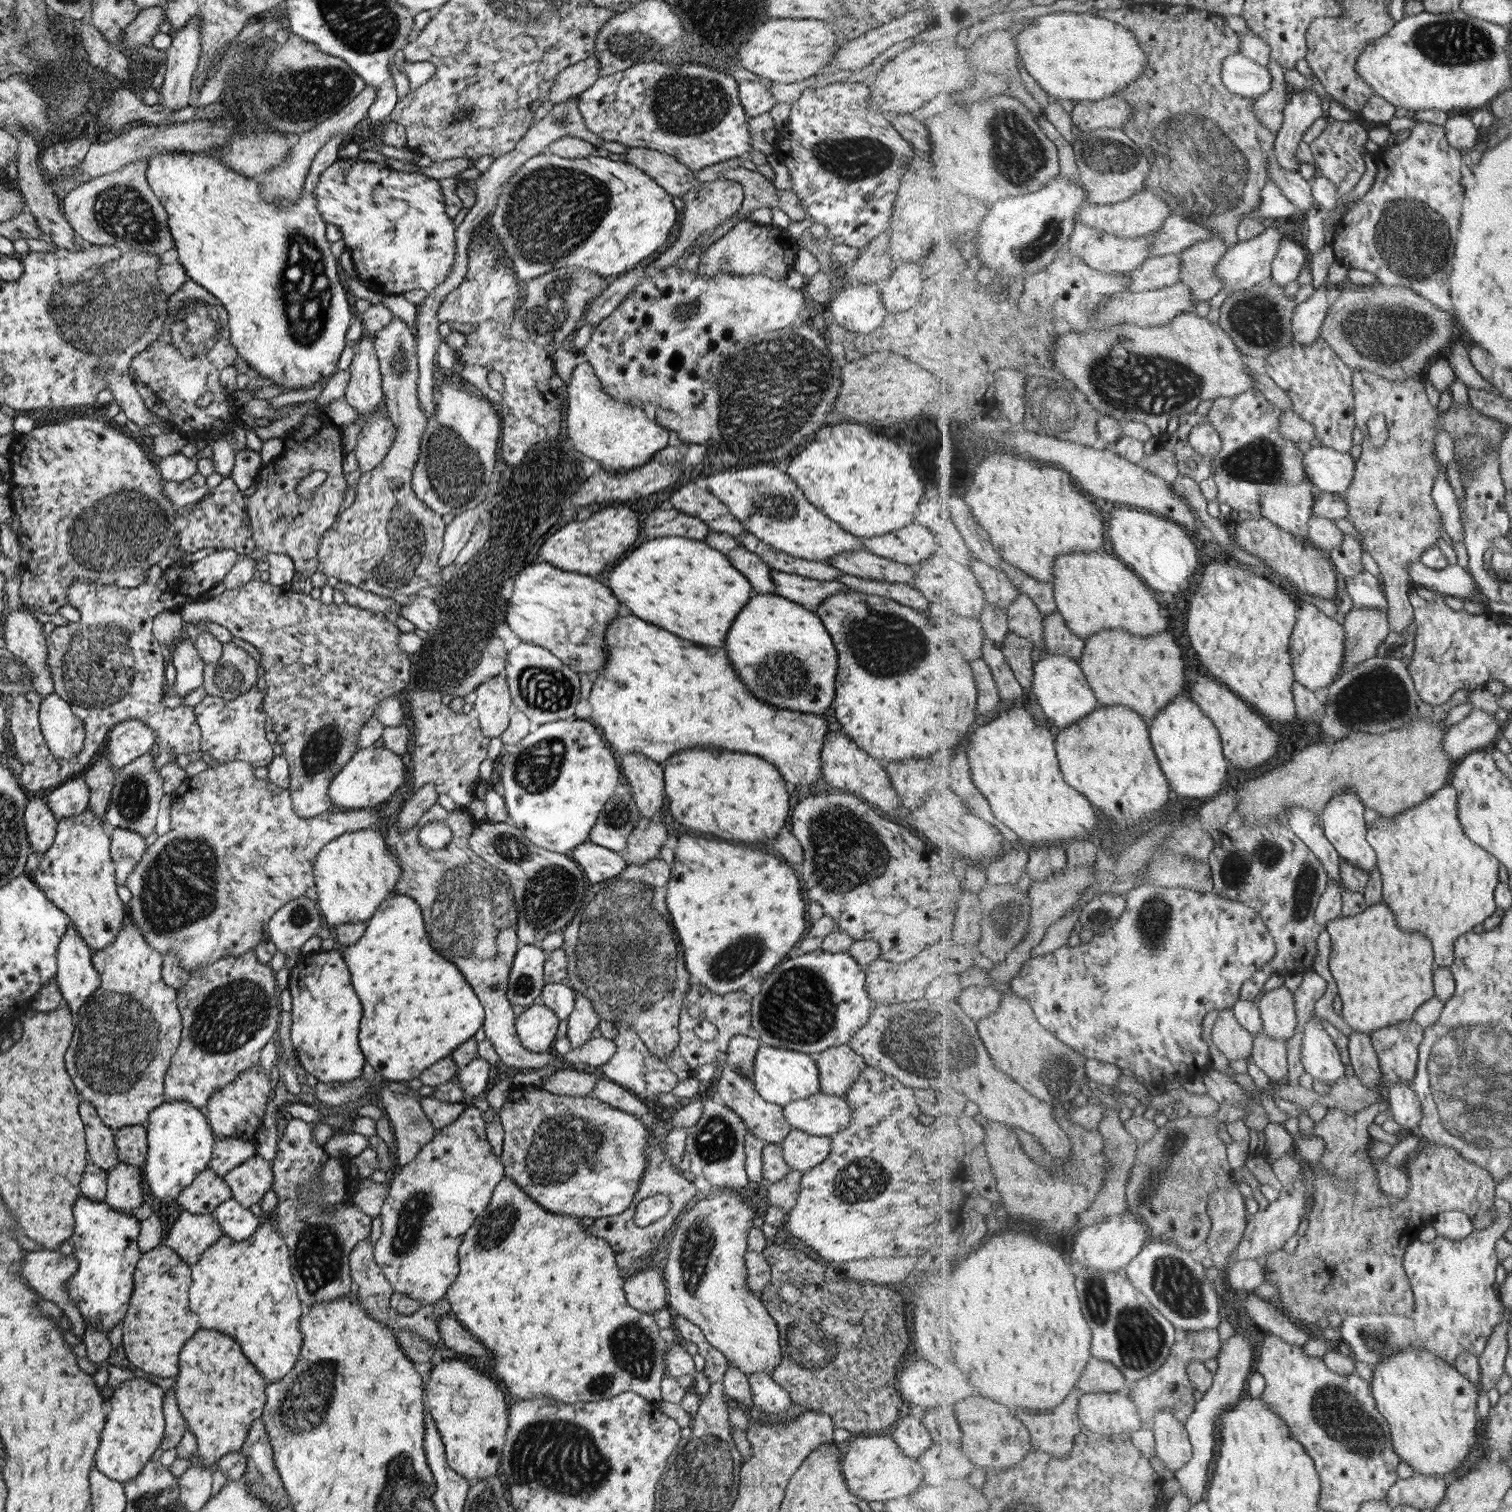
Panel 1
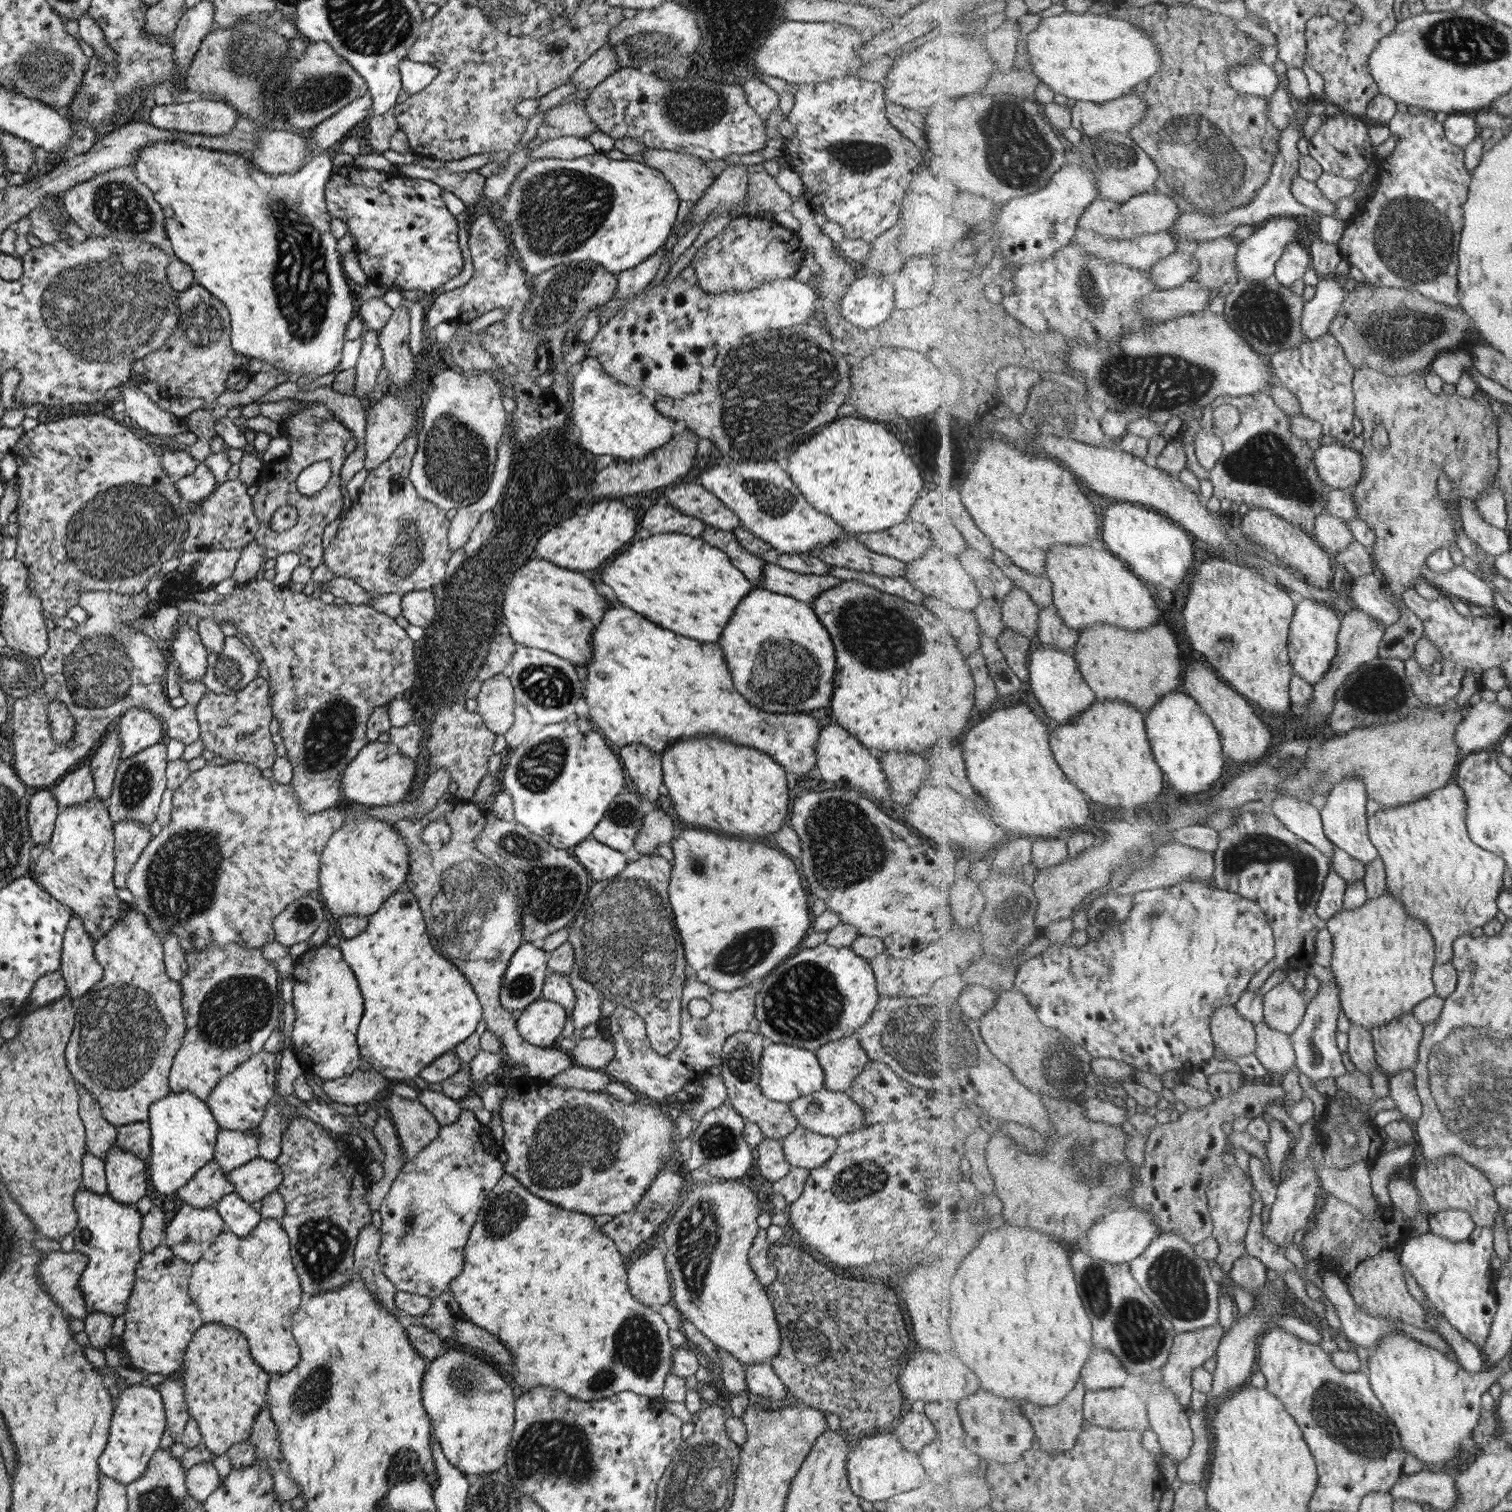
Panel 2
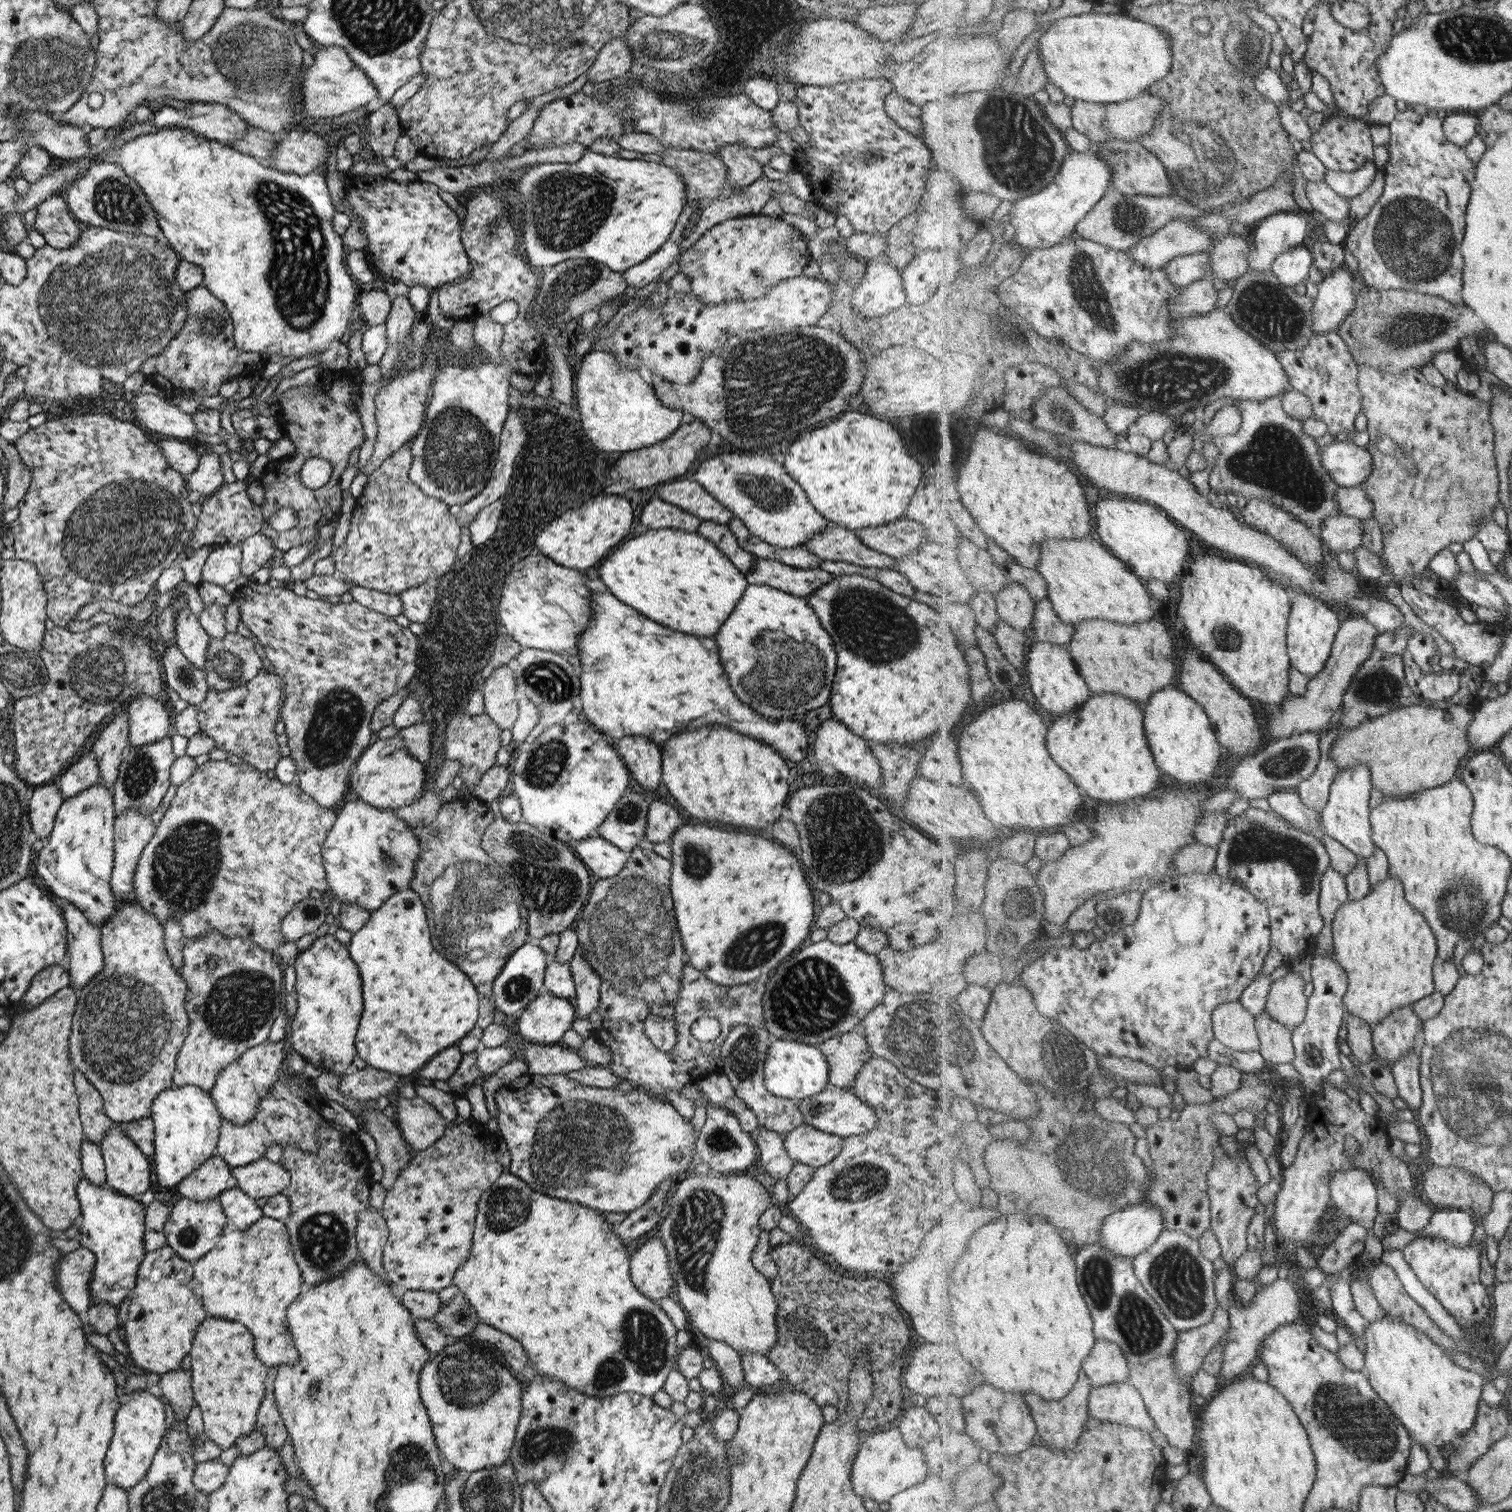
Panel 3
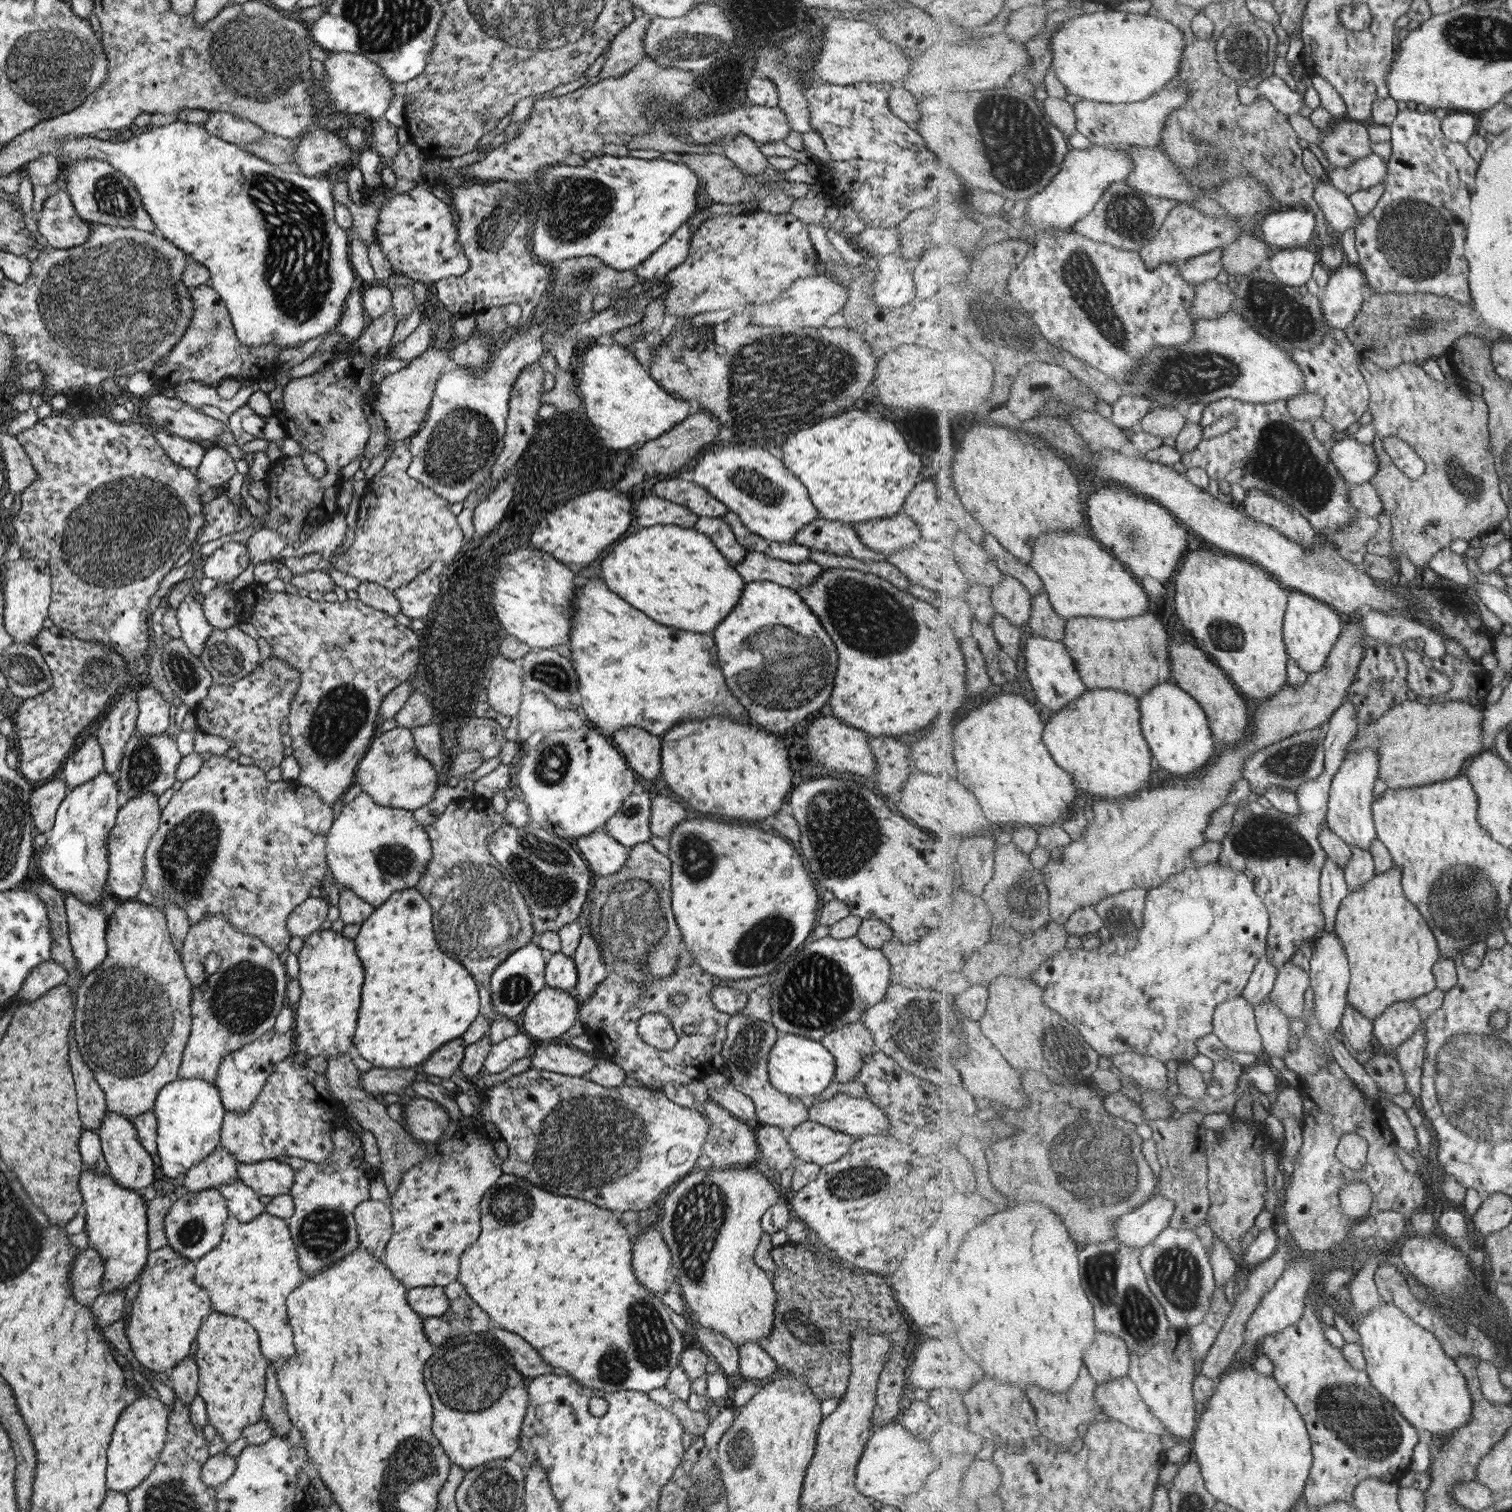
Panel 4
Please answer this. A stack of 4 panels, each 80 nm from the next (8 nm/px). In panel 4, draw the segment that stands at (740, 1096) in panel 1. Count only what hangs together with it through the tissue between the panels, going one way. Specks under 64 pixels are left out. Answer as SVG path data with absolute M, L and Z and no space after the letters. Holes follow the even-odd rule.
M740 1014L730 1016L726 1024L726 1034L720 1051L723 1071L730 1076L735 1090L751 1099L756 1114L756 1125L769 1125L787 1132L808 1118L806 1104L796 1096L784 1095L771 1088L767 1078L766 1060L771 1047L779 1037L771 1022L751 1020Z

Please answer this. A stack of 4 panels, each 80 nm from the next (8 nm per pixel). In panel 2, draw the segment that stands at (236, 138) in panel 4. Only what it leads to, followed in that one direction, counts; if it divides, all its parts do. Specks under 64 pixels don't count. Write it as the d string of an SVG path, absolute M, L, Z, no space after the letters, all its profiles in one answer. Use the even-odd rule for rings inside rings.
M211 100L154 106L145 115L146 122L154 128L207 136L229 133L235 118L227 103Z

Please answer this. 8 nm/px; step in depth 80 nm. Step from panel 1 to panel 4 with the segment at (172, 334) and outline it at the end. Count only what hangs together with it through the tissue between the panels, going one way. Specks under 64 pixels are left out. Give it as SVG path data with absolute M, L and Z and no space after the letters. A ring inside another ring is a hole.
M207 284L190 289L193 312L190 323L187 324L185 335L175 343L175 346L162 360L158 360L152 372L153 378L161 389L174 388L179 382L197 381L205 386L213 386L221 381L238 378L242 382L258 379L265 374L273 375L275 358L282 348L273 343L262 344L260 347L248 347L238 342L228 315L228 310L220 296Z

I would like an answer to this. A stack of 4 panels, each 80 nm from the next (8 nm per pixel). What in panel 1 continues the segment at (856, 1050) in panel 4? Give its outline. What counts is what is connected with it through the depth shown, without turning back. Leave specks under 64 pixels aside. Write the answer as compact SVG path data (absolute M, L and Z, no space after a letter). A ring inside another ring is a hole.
M847 1043L813 1056L817 1068L819 1091L828 1095L843 1097L859 1074L867 1067L863 1059L851 1052Z

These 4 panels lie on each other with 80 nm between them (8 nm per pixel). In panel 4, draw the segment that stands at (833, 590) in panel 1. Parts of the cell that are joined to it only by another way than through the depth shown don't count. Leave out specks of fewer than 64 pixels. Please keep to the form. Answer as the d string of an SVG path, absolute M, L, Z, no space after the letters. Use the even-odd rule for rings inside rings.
M747 551L743 562L732 566L744 583L771 581L793 592L799 592L799 588L805 588L823 571L819 564L810 561L803 564L789 564L751 551Z

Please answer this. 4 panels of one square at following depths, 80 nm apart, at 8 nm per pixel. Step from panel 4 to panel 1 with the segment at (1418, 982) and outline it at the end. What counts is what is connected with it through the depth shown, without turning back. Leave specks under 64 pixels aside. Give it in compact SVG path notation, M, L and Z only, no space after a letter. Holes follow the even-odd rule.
M1382 900L1377 904L1368 906L1358 915L1348 917L1339 916L1334 918L1332 921L1329 921L1327 925L1327 931L1330 933L1332 939L1330 967L1332 970L1332 975L1334 976L1337 984L1337 994L1340 997L1340 1000L1343 1002L1342 1017L1355 1032L1373 1034L1375 1031L1381 1030L1381 1028L1395 1026L1399 1023L1413 1020L1415 1014L1417 1014L1417 1009L1425 1004L1425 1002L1436 996L1436 990L1434 987L1434 971L1437 969L1437 966L1435 965L1436 960L1432 940L1425 933L1412 933L1404 931L1398 924L1398 916L1385 901Z

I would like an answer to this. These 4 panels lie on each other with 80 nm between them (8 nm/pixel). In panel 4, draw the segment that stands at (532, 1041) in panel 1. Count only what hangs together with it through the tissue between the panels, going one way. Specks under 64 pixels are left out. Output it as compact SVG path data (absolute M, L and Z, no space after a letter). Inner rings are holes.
M544 986L525 1006L517 1025L535 1044L551 1043L578 1019L578 1006L572 993Z

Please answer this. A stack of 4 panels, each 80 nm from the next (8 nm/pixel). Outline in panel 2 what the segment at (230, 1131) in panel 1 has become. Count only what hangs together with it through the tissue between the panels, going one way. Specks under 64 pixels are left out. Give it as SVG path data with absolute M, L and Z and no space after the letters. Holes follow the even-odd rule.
M262 1048L247 1058L243 1064L239 1064L231 1074L223 1076L215 1083L205 1101L217 1123L218 1130L239 1131L244 1132L243 1134L257 1130L266 1104L275 1093L277 1074L273 1065L276 1053L265 1052Z

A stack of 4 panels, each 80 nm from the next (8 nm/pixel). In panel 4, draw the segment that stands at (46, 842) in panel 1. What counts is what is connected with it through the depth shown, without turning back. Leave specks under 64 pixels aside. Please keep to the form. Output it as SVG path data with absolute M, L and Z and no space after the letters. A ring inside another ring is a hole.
M61 776L42 784L30 792L29 808L35 834L46 834L52 829L54 814L67 793L66 784Z

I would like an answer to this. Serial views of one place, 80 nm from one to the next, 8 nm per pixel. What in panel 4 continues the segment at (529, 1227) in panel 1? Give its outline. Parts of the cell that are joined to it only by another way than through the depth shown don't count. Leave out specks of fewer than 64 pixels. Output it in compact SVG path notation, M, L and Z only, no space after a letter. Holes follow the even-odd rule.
M503 1173L491 1188L485 1191L479 1208L480 1233L460 1256L457 1282L465 1287L464 1291L483 1312L487 1313L493 1324L507 1332L519 1334L525 1342L539 1350L540 1359L551 1365L555 1374L567 1374L581 1387L592 1388L596 1393L617 1390L647 1393L650 1389L664 1386L669 1372L678 1365L678 1357L687 1344L684 1343L681 1333L673 1327L669 1319L671 1311L661 1303L660 1296L647 1292L647 1288L637 1282L630 1261L631 1231L619 1223L619 1215L616 1212L596 1207L572 1196L545 1192L524 1178Z

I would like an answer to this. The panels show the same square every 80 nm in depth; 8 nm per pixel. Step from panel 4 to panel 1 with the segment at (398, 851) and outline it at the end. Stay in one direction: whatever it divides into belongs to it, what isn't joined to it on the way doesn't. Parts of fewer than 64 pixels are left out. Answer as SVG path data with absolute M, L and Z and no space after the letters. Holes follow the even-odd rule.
M376 826L366 829L347 831L330 840L317 854L313 863L312 875L314 888L317 895L315 900L320 912L322 924L328 928L338 924L365 922L377 907L391 894L395 883L400 877L400 866L397 855L394 855L387 847L386 840L377 831Z

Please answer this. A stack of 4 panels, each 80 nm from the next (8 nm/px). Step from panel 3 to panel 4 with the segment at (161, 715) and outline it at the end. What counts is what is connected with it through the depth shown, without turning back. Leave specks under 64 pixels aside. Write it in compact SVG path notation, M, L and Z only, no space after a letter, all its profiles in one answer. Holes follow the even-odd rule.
M147 685L138 690L138 713L134 733L139 736L164 733L169 726L169 702Z

